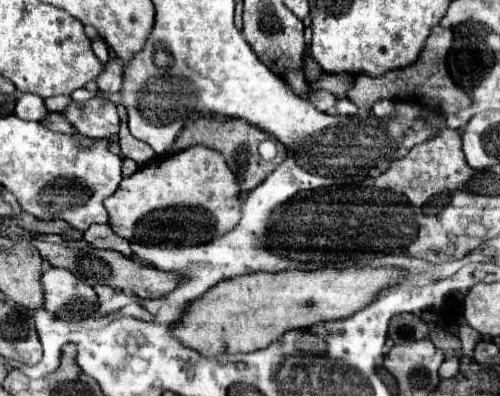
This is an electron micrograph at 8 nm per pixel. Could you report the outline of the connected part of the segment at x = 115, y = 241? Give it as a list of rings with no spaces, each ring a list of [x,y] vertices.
[[[91,225],[83,233],[83,239],[97,249],[115,249],[123,255],[131,255],[129,243],[123,237],[119,237],[117,233],[113,233],[113,229],[109,225]]]

